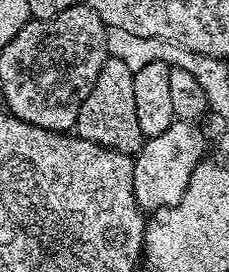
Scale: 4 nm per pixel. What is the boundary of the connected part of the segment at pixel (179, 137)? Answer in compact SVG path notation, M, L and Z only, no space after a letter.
M174 118L173 123L167 125L163 133L159 133L159 137L146 139L141 145L141 150L132 156L134 199L142 212L152 213L161 207L173 207L179 202L187 187L187 181L191 179L191 173L206 158L205 135L199 127L196 122Z

